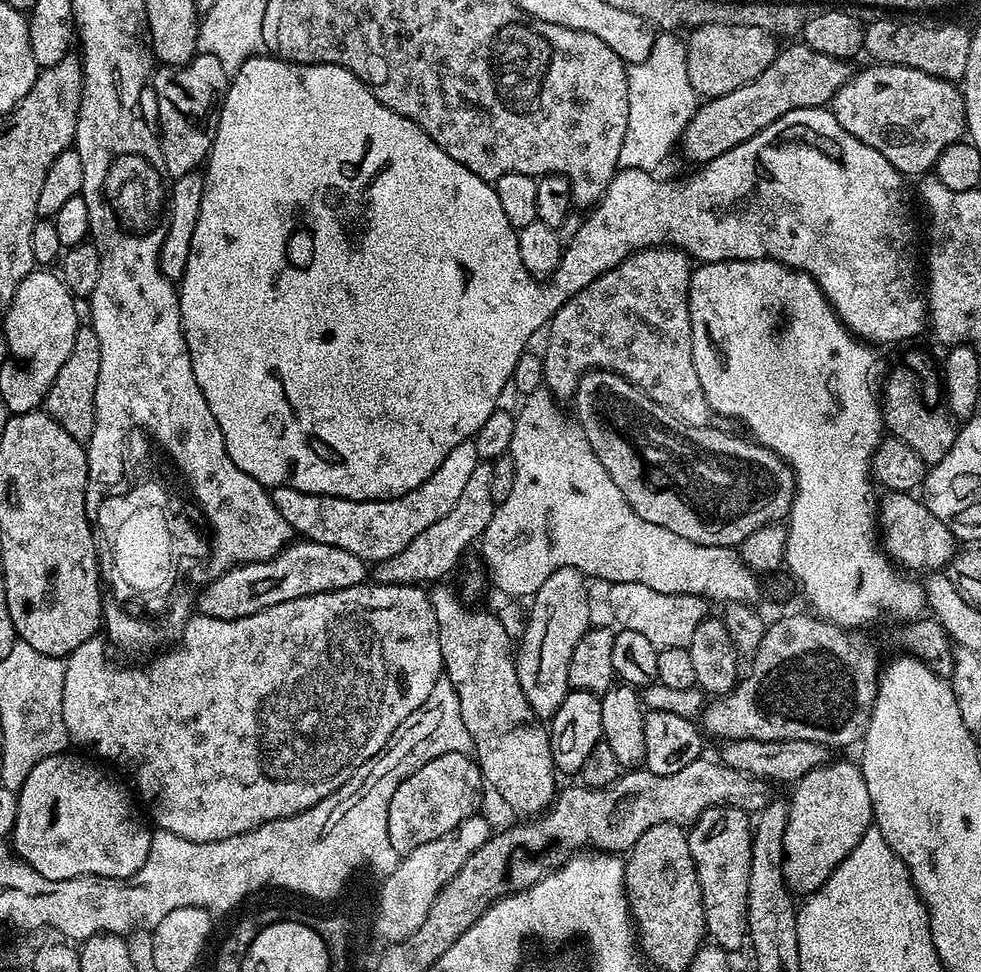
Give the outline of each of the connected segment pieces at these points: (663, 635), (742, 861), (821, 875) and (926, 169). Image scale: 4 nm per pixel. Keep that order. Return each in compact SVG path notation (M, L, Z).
M618 582L607 590L609 591L608 604L616 615L617 625L643 634L649 642L654 642L658 650L687 648L690 638L694 638L694 630L698 630L698 626L706 619L706 612L704 612L706 601L703 596L662 594L638 582Z
M711 808L703 812L688 832L690 852L702 886L704 921L711 941L735 954L748 944L748 891L753 821L741 808Z
M835 762L826 763L820 768L812 768L810 774L795 781L793 788L796 789L788 800L788 821L784 839L784 877L793 893L811 894L828 881L832 871L848 857L850 850L858 846L862 834L866 834L866 830L873 827L870 790L866 790L864 775L855 763L835 764Z
M869 65L855 71L831 100L834 118L858 142L878 150L905 177L931 173L942 152L951 144L961 143L965 135L963 91L951 80L939 80L910 66Z

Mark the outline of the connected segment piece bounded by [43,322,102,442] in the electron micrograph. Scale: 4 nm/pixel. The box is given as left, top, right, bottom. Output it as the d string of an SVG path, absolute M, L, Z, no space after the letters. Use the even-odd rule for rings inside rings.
M81 323L74 350L70 350L70 358L66 358L62 370L58 370L58 378L50 386L43 407L48 415L70 434L70 438L87 442L94 434L96 410L94 408L94 392L98 390L98 365L102 362L102 350L98 350L98 334L94 334L91 323Z

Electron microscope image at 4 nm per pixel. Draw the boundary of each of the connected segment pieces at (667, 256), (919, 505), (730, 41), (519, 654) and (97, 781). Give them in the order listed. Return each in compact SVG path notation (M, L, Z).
M671 246L643 248L627 256L614 270L602 274L590 286L578 294L569 296L547 325L548 341L542 347L544 384L557 398L575 397L576 387L584 373L593 368L605 368L625 376L638 386L654 402L658 402L683 424L695 428L707 428L713 419L712 407L706 402L702 382L698 382L698 370L694 370L692 349L692 323L688 309L688 283L694 264L687 252Z
M885 491L883 495L878 500L878 540L888 559L905 569L921 568L924 574L947 569L958 551L957 533L930 514L923 499L915 500L907 492Z
M713 22L691 29L689 36L692 37L687 37L686 40L686 70L690 73L690 84L700 98L730 94L730 90L746 86L746 82L758 78L762 70L774 63L778 51L774 36L755 26L722 25Z
M560 567L542 582L531 597L530 612L522 638L516 648L516 673L527 702L537 717L548 720L570 690L569 666L571 655L582 634L591 627L592 610L588 594L588 578L576 567Z
M68 755L42 758L42 762L38 762L38 766L34 766L34 770L30 770L30 774L19 781L18 818L10 837L11 847L19 859L38 870L38 874L42 874L44 878L69 880L79 876L105 876L111 880L125 881L142 870L146 854L150 854L153 829L146 823L129 789L128 793L114 777L107 776L99 768L99 763Z

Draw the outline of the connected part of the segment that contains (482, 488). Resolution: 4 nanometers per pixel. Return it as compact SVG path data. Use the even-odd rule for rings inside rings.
M481 462L470 474L466 487L462 489L462 495L458 497L458 503L454 510L446 514L446 518L438 518L434 526L426 526L406 550L394 554L394 558L386 558L381 564L375 565L374 580L377 584L414 584L428 586L433 582L443 581L456 568L456 563L464 556L464 551L472 543L479 541L484 535L486 526L490 526L492 511L497 504L494 498L490 498L490 482L494 478L494 470L491 463Z

